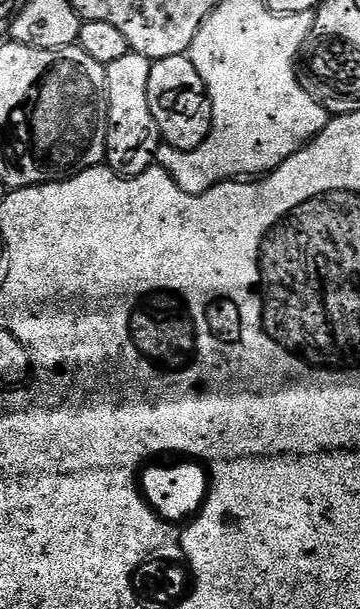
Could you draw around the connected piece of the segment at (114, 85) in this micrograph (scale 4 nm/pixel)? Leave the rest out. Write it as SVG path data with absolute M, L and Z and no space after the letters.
M129 54L105 64L106 69L106 157L105 166L118 175L144 173L155 162L160 136L156 117L148 109L148 73L151 60Z

